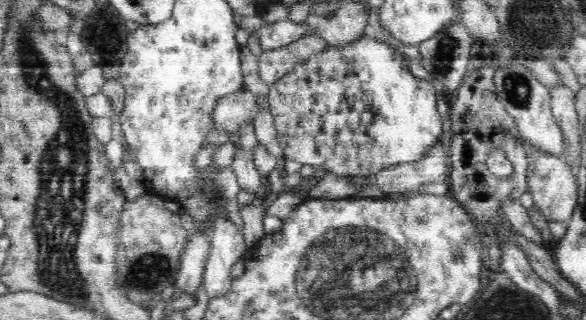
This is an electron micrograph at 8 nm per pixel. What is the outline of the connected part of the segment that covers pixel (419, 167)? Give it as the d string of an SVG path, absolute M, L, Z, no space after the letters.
M442 141L437 142L422 160L410 165L398 165L378 173L373 182L385 194L418 190L420 184L445 182L447 176L446 153L442 153Z

